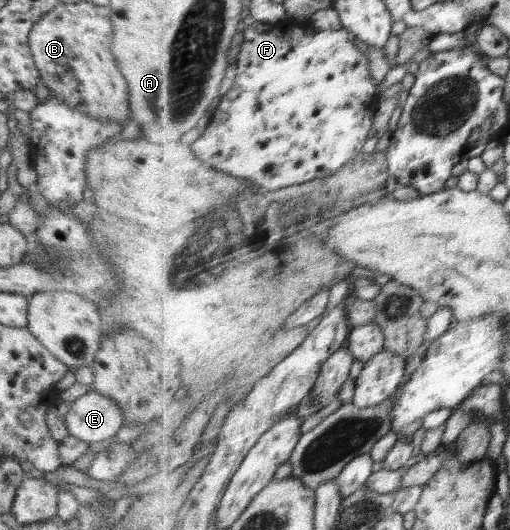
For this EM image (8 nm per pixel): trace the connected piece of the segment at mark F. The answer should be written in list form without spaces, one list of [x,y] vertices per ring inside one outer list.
[[[301,21],[285,23],[285,24],[269,24],[257,22],[251,25],[244,32],[245,42],[243,43],[241,52],[237,57],[237,82],[231,88],[231,92],[225,96],[221,110],[217,110],[213,124],[209,126],[209,130],[192,145],[193,153],[200,160],[209,164],[217,170],[233,174],[233,176],[243,176],[243,178],[253,178],[253,184],[261,184],[261,187],[267,186],[269,190],[279,190],[285,186],[292,184],[303,184],[315,178],[328,178],[336,175],[346,164],[352,163],[363,152],[365,142],[371,136],[371,130],[374,128],[372,116],[375,110],[379,111],[380,88],[372,73],[371,59],[363,54],[357,46],[359,42],[358,34],[350,31],[348,28],[340,28],[339,30],[314,30],[311,31],[302,25]]]

